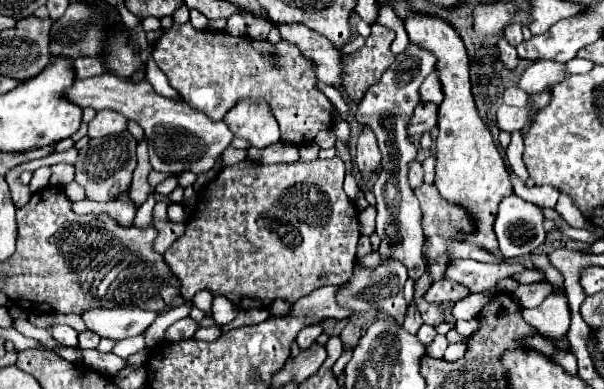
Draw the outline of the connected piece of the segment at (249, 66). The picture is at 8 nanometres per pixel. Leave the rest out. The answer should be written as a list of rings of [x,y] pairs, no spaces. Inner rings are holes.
[[[189,22],[173,24],[157,42],[153,60],[171,76],[173,88],[191,90],[191,108],[207,112],[211,120],[221,120],[227,110],[243,98],[265,98],[271,104],[273,116],[281,128],[281,140],[291,144],[311,142],[319,130],[333,126],[331,102],[317,88],[317,78],[311,64],[283,40],[275,46],[279,66],[271,66],[269,58],[251,46],[247,36],[231,36],[227,32],[197,32]]]

